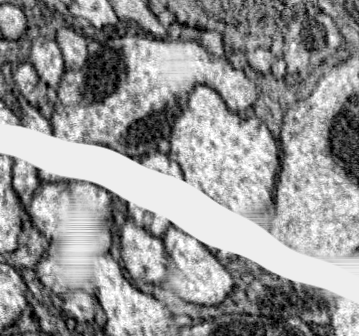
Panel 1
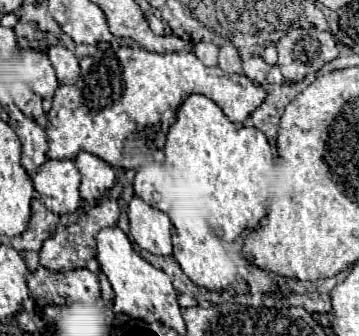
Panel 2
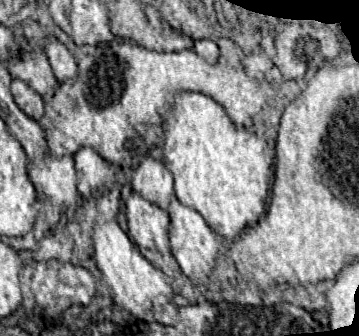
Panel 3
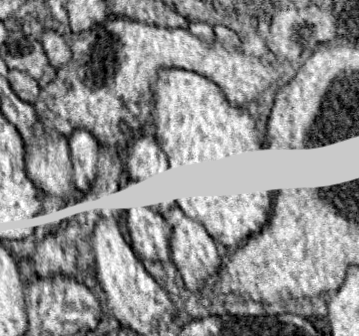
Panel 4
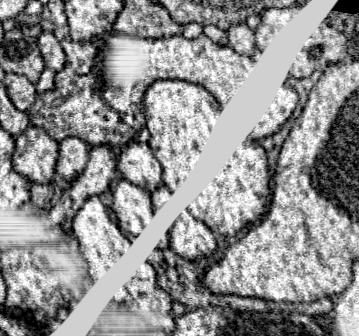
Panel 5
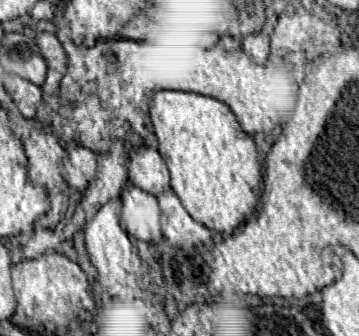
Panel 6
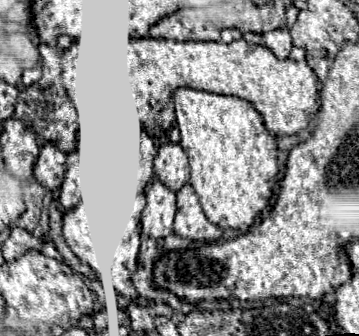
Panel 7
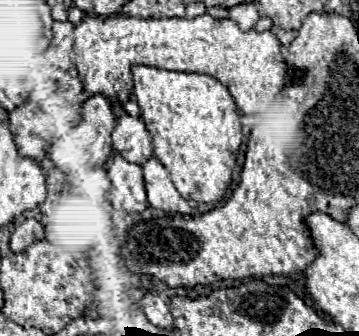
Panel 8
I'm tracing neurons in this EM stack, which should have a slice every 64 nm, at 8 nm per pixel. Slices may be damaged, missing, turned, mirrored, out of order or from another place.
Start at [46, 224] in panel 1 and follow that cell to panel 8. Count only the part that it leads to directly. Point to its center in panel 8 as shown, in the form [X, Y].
[29, 124]

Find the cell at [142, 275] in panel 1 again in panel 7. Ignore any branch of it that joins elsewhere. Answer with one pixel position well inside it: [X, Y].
[159, 215]

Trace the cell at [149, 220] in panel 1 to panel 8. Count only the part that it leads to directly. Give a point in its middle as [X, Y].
[131, 139]

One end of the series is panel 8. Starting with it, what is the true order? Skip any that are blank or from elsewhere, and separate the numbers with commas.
8, 7, 6, 5, 4, 3, 2, 1

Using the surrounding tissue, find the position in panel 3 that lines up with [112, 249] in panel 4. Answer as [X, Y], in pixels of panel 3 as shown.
[108, 237]

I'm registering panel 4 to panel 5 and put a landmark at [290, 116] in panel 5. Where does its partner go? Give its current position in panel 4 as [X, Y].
[276, 89]

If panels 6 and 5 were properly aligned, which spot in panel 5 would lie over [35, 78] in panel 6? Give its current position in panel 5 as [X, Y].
[30, 74]

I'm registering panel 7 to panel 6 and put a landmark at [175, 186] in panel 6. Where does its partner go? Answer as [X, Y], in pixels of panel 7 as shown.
[194, 185]

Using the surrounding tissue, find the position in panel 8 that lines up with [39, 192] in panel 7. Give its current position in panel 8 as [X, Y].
[59, 180]

